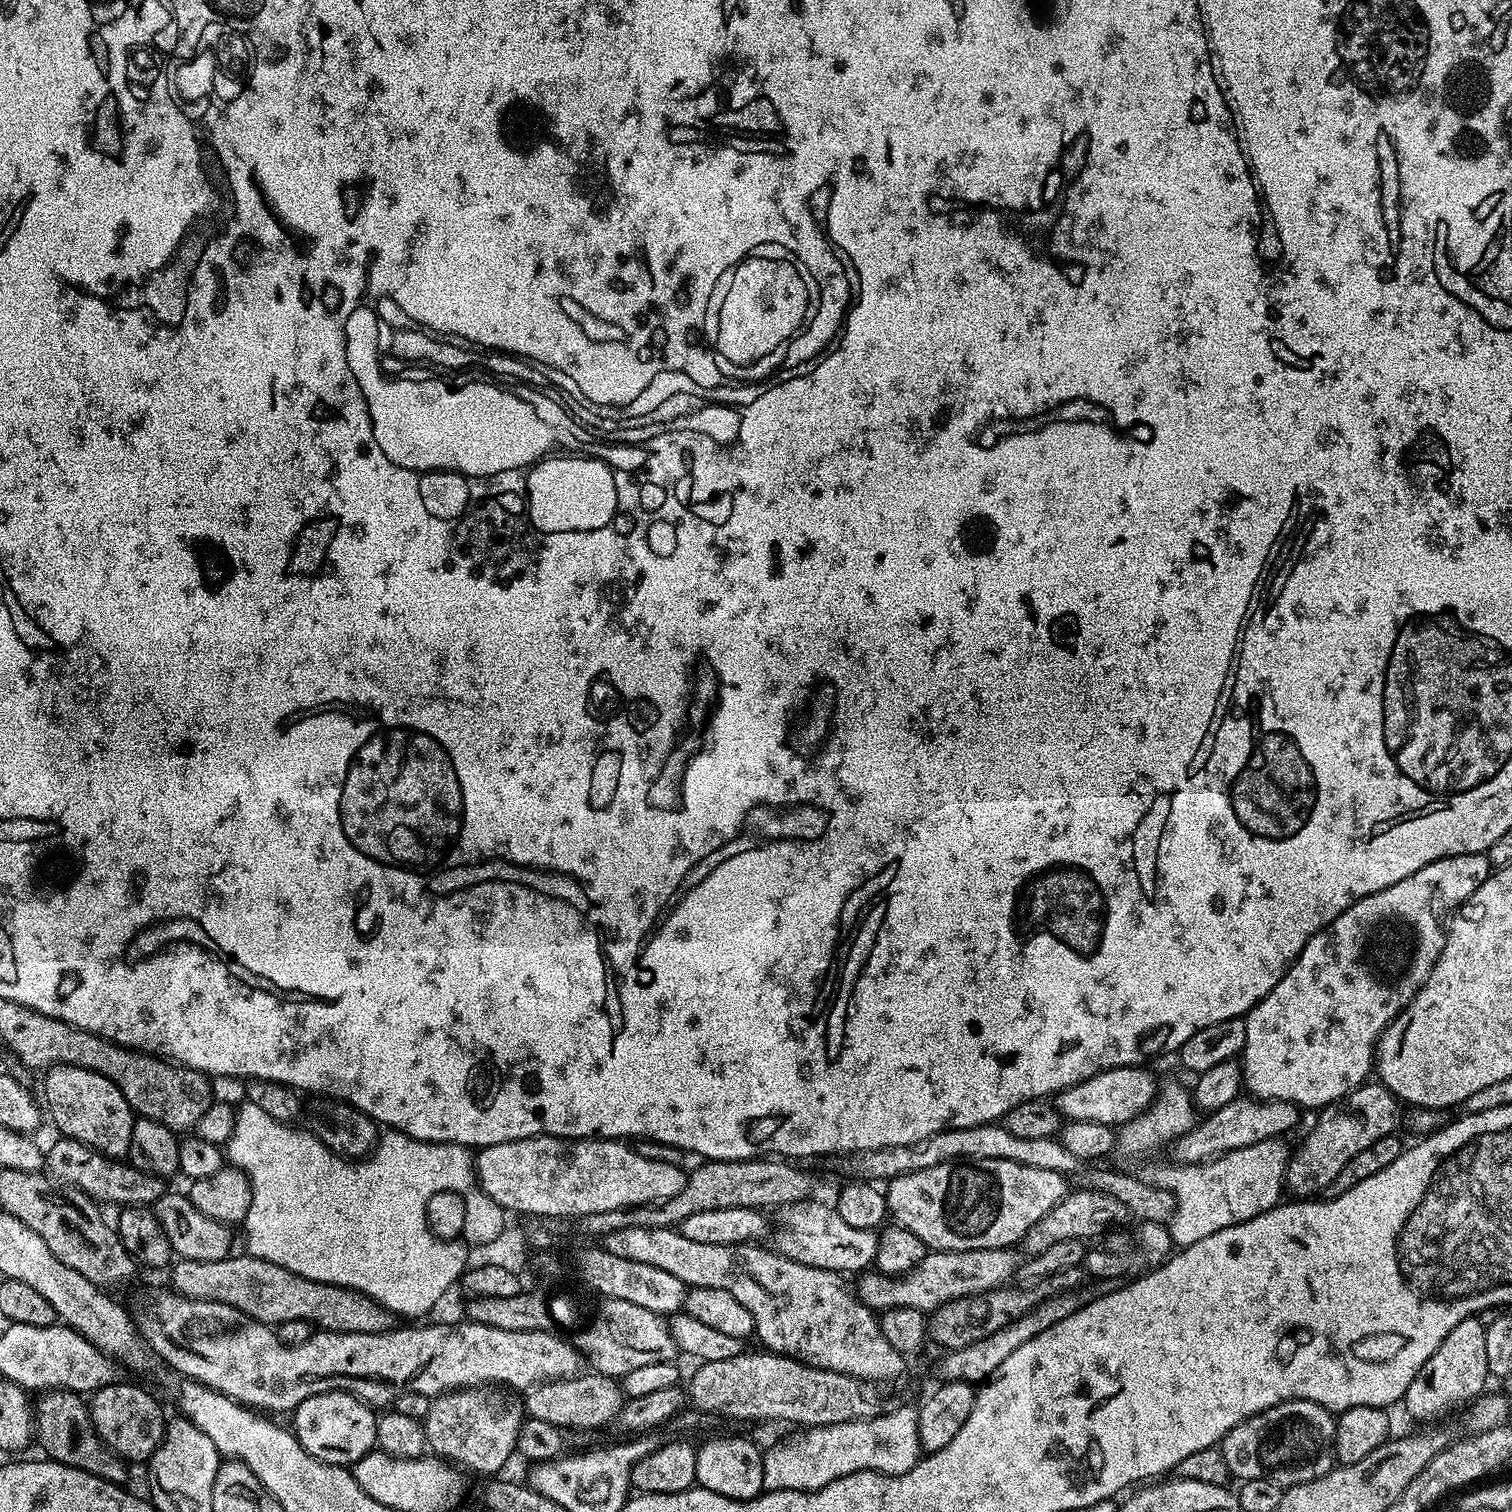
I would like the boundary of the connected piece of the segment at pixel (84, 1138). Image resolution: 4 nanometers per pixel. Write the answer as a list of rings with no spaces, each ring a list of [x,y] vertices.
[[[65,1064],[47,1069],[43,1076],[46,1116],[56,1123],[61,1137],[77,1140],[107,1158],[124,1158],[133,1151],[134,1113],[126,1098],[122,1098],[122,1090],[118,1090],[118,1086],[100,1074]]]

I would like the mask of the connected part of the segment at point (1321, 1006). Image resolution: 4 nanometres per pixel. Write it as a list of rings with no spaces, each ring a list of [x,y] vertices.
[[[1484,852],[1444,856],[1438,862],[1430,862],[1426,866],[1422,866],[1422,870],[1410,874],[1410,878],[1406,878],[1394,886],[1386,886],[1386,890],[1378,890],[1378,894],[1370,894],[1366,898],[1356,900],[1354,906],[1350,906],[1342,914],[1333,916],[1330,923],[1321,932],[1314,934],[1314,938],[1310,938],[1310,942],[1306,942],[1306,946],[1300,950],[1299,958],[1289,966],[1288,973],[1281,980],[1276,981],[1274,990],[1270,990],[1270,994],[1266,994],[1264,1000],[1258,1001],[1244,1020],[1246,1042],[1242,1053],[1242,1067],[1244,1069],[1243,1087],[1246,1089],[1247,1095],[1258,1100],[1281,1100],[1287,1104],[1295,1104],[1301,1110],[1307,1110],[1307,1108],[1319,1110],[1340,1100],[1365,1083],[1374,1072],[1376,1046],[1380,1043],[1381,1034],[1388,1029],[1388,1023],[1416,997],[1418,990],[1422,990],[1426,978],[1430,978],[1444,949],[1446,921],[1453,915],[1454,909],[1465,903],[1468,897],[1475,892],[1481,879],[1489,875],[1489,872],[1490,865]]]

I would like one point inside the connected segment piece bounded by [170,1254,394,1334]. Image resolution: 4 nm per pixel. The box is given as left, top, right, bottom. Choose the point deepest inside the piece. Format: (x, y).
(269, 1294)

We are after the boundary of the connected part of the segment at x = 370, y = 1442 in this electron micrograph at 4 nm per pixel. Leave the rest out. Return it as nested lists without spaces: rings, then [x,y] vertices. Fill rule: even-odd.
[[[319,1392],[306,1398],[291,1413],[291,1431],[296,1441],[318,1462],[348,1468],[377,1447],[377,1413],[371,1404],[363,1404],[348,1392]]]

